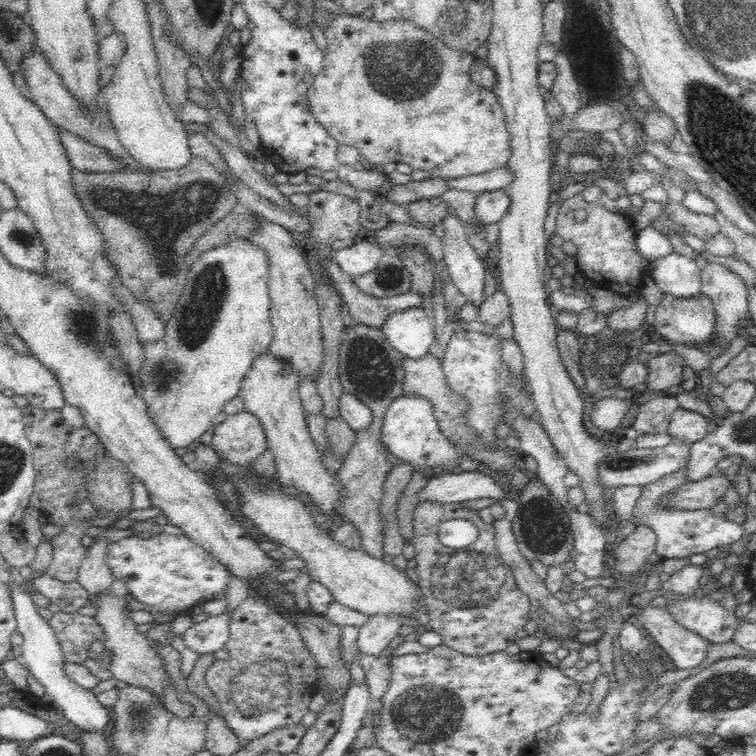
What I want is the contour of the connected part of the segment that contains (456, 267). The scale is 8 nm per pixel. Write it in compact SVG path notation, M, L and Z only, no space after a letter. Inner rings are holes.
M451 211L440 224L444 231L443 261L449 277L470 304L479 308L484 302L486 267L479 254L469 244L465 225Z

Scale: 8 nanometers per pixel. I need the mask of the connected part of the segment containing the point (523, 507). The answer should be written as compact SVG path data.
M531 477L527 485L515 496L517 515L511 522L520 553L528 562L539 560L546 567L564 566L573 550L574 537L568 515L563 506L552 496L548 487L538 478Z

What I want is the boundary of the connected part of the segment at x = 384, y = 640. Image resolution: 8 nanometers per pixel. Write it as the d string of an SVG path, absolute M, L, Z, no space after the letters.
M375 615L360 628L357 640L359 650L364 654L378 656L394 638L399 636L402 620L398 617Z

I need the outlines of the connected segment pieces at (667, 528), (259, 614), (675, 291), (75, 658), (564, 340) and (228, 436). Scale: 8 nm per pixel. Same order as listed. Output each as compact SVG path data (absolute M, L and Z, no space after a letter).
M687 466L677 470L663 479L645 484L633 508L633 518L637 518L640 525L647 526L657 536L655 554L665 559L689 558L693 554L703 554L712 549L726 545L739 544L744 535L742 527L728 519L725 513L715 515L710 509L666 509L662 507L662 500L676 492L682 484L688 483L686 477Z
M251 595L232 611L230 636L226 641L227 660L215 659L205 673L206 686L218 701L218 706L229 729L247 743L267 735L277 728L300 723L302 717L310 712L311 698L317 692L318 674L316 661L304 644L298 629L281 614L268 608Z
M672 251L650 263L652 268L647 273L651 275L656 286L664 294L669 294L679 299L687 299L701 292L701 268L695 263L694 259Z
M60 611L52 616L50 624L59 640L64 660L70 663L84 664L92 644L105 639L104 629L95 619L79 614L68 615Z
M558 330L556 335L556 342L558 346L558 351L560 354L560 359L562 364L572 379L572 382L576 385L576 388L581 394L585 394L583 390L585 389L586 383L582 372L580 371L580 356L581 356L581 346L577 341L577 334L575 331L569 330Z
M252 413L229 415L212 427L208 441L218 456L241 466L243 473L253 472L253 462L268 449L264 429Z

